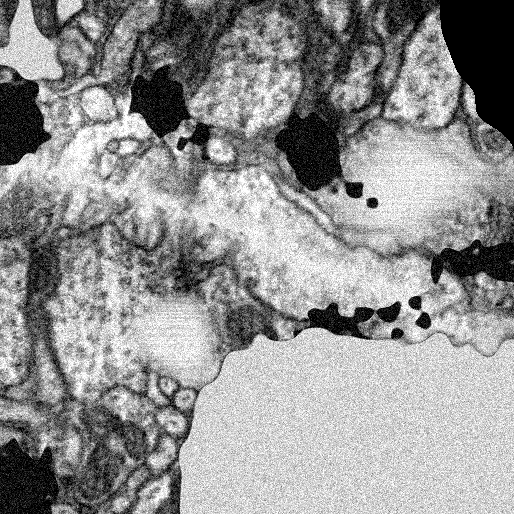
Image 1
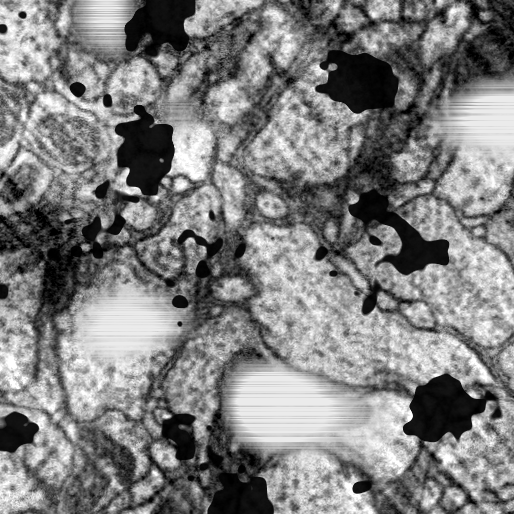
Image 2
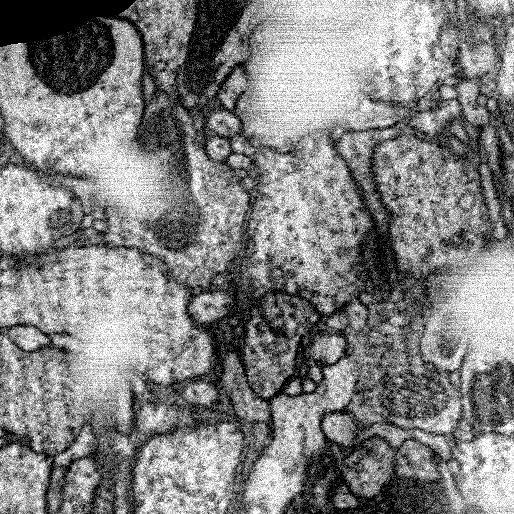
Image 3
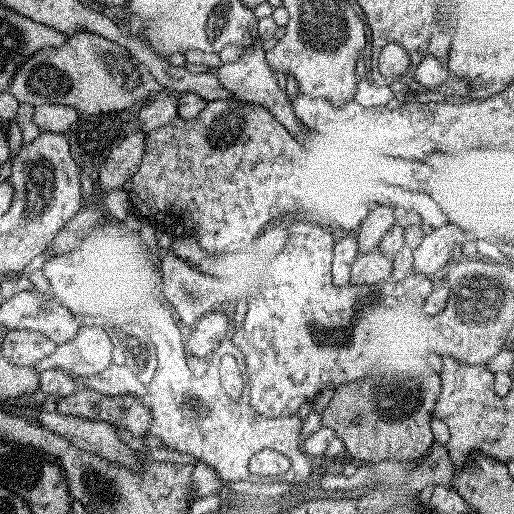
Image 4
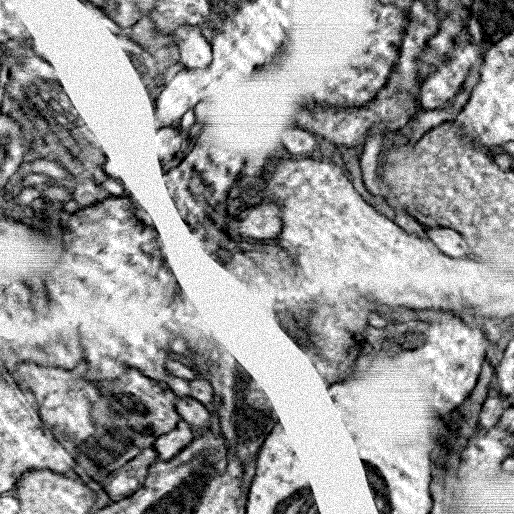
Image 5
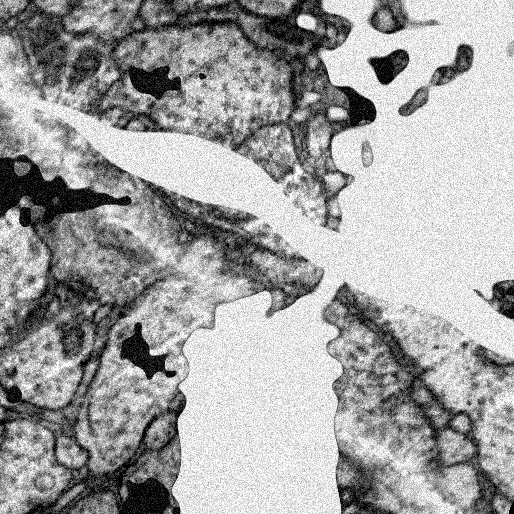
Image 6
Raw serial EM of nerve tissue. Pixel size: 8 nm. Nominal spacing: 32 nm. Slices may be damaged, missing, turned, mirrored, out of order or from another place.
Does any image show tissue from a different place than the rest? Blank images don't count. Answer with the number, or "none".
4

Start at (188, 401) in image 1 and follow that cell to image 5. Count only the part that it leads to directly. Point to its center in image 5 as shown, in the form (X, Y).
(202, 391)

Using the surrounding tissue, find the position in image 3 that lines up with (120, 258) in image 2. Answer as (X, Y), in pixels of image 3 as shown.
(329, 298)

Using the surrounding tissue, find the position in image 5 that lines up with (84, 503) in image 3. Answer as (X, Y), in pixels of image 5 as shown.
(446, 62)

